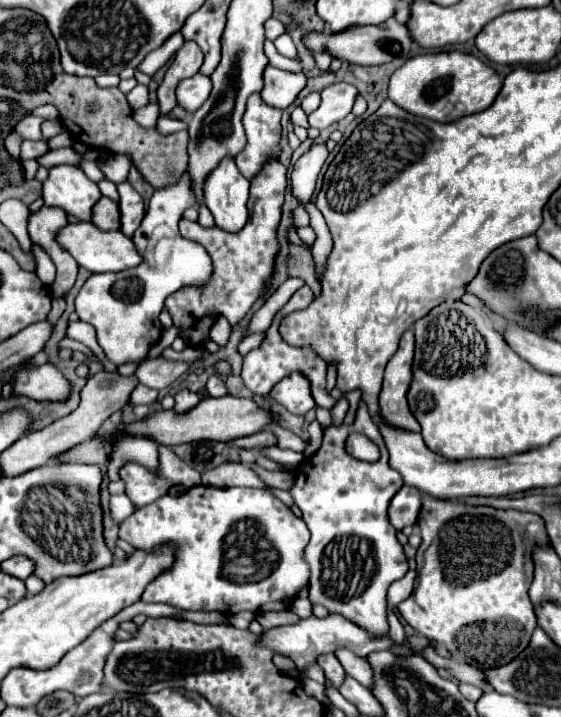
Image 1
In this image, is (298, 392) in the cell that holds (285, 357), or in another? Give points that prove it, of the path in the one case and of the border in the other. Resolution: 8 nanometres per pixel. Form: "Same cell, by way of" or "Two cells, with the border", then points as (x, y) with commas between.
Two cells, with the border (268, 397), (276, 383), (296, 372), (297, 374), (302, 374), (309, 381), (311, 394), (317, 406)

